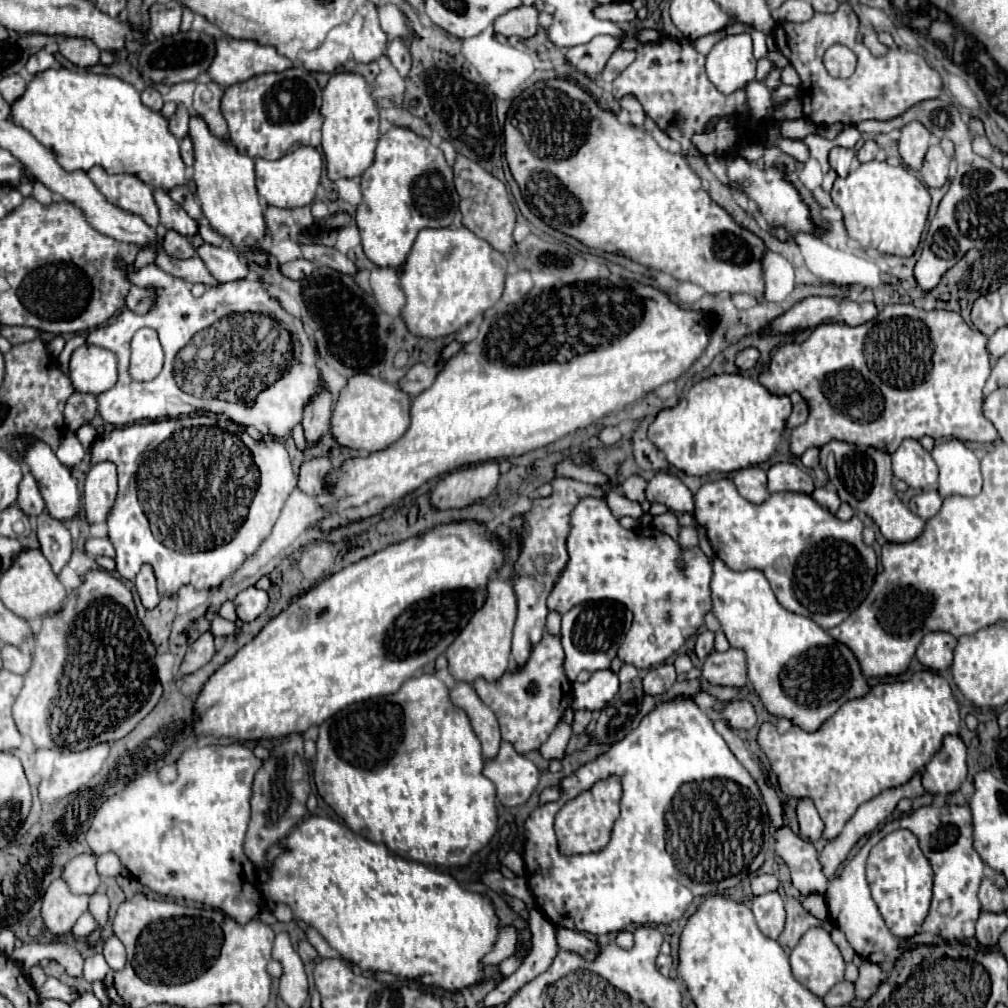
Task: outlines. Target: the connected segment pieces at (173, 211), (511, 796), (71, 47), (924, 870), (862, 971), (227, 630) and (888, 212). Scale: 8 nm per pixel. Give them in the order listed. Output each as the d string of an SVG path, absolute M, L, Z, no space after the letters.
M155 188L153 190L153 198L155 198L155 204L159 208L159 216L161 216L161 224L169 230L177 230L179 234L185 234L185 236L193 236L197 234L197 222L193 218L189 218L189 214L177 204L171 200L171 196L161 190L161 188Z
M505 740L501 742L497 756L485 760L483 776L495 784L497 800L503 806L525 804L539 782L539 770L535 764L517 754Z
M63 38L59 42L59 52L79 68L95 66L99 62L99 48L89 38Z
M909 830L887 834L871 848L867 858L867 882L887 928L897 940L913 938L927 918L933 896L933 868L919 848L919 840Z
M863 962L859 966L859 978L855 982L855 998L857 1000L867 1000L873 996L877 986L885 980L885 972L873 964L873 962Z
M215 616L213 622L211 622L211 634L213 636L229 636L235 632L235 624L221 618L221 616Z
M879 147L873 162L860 162L861 166L847 178L835 180L831 198L843 212L849 236L863 248L875 248L881 254L913 256L927 224L931 196L909 170L903 166L889 166L887 158Z

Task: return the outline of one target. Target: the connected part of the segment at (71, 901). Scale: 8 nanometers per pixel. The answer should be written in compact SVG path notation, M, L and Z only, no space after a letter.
M57 878L51 882L43 896L43 920L49 932L63 936L67 934L77 918L87 912L89 896L87 894L73 894L63 878Z

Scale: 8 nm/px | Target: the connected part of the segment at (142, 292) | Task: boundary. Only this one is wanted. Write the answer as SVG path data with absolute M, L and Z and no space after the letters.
M131 286L129 294L127 294L127 308L137 312L137 314L145 314L145 312L149 312L149 306L153 304L153 298L155 298L153 290Z

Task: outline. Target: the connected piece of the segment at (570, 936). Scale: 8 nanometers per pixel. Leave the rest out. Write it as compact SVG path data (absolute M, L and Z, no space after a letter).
M555 928L555 936L557 936L557 944L559 944L561 950L581 954L583 958L593 958L593 954L597 954L595 944L589 938L585 938L579 930Z

